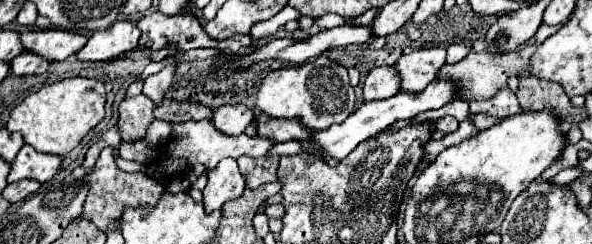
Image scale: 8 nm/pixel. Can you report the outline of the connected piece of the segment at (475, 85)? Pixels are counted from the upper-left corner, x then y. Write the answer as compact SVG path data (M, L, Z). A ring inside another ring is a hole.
M529 43L513 53L505 53L505 55L495 55L495 53L489 53L489 51L471 51L465 59L461 59L459 63L445 63L437 77L449 77L449 81L461 81L461 101L479 101L479 99L489 99L489 97L495 97L497 95L497 89L503 89L507 85L507 79L511 75L517 75L521 77L523 73L529 75L529 65L531 65L531 57L533 53L537 51L537 43Z

